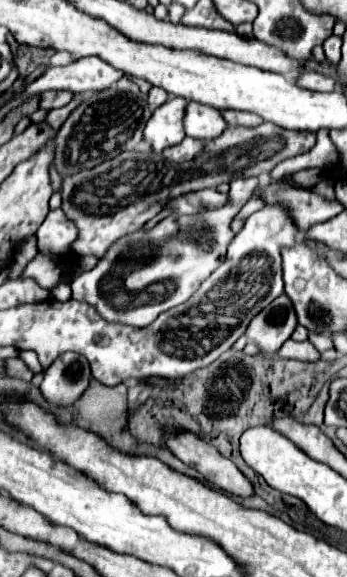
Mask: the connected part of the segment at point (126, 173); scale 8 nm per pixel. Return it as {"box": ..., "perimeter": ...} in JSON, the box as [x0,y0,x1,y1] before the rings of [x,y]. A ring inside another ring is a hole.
{"box":[62,123,316,257],"perimeter":[[[262,123],[258,127],[228,127],[226,133],[222,133],[218,139],[208,141],[204,149],[200,151],[198,159],[186,163],[172,163],[164,161],[160,153],[140,153],[140,151],[126,151],[116,155],[112,161],[100,163],[96,169],[82,169],[70,177],[64,177],[62,181],[62,209],[68,213],[68,219],[72,219],[78,225],[78,239],[72,245],[72,255],[94,255],[102,257],[116,241],[116,237],[122,237],[124,233],[132,233],[132,229],[140,229],[146,221],[154,219],[164,205],[170,199],[176,199],[184,193],[192,193],[206,187],[216,187],[220,183],[230,183],[236,177],[258,177],[260,173],[270,173],[280,161],[296,157],[304,151],[310,151],[316,145],[316,133],[312,131],[286,131],[272,123]]]}

